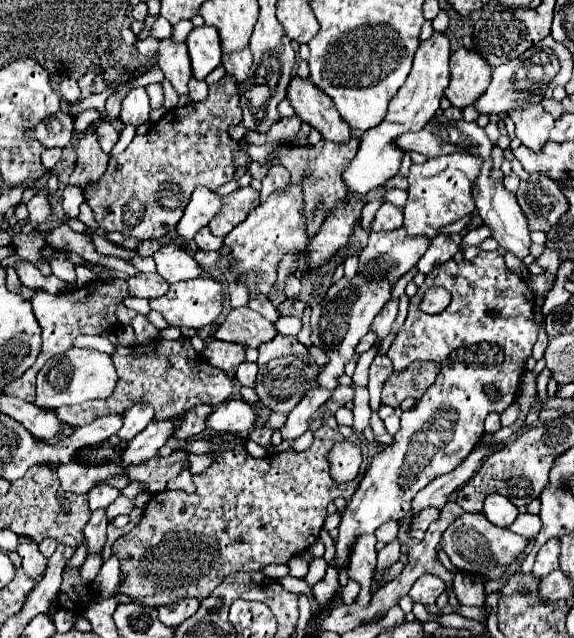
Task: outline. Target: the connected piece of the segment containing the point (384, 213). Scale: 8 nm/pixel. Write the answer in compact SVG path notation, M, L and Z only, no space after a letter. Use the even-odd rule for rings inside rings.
M384 202L376 212L372 230L380 232L380 230L398 230L398 228L402 228L402 210L390 202Z

